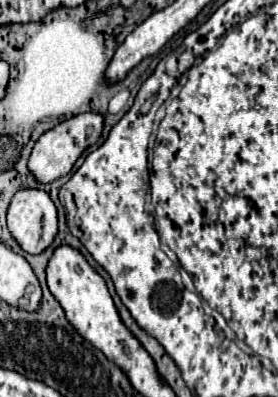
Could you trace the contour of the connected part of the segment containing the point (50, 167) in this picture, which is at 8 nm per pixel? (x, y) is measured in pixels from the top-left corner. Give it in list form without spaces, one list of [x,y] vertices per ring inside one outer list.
[[[85,113],[85,115],[77,115],[73,119],[67,119],[67,121],[59,123],[57,127],[49,129],[47,133],[43,133],[37,139],[37,143],[31,151],[29,163],[27,163],[35,181],[45,185],[45,183],[53,183],[53,181],[61,179],[63,175],[67,175],[71,171],[71,167],[75,165],[75,161],[79,159],[79,155],[99,139],[101,129],[103,129],[103,117],[97,113]]]

